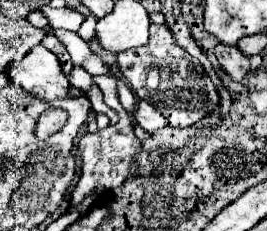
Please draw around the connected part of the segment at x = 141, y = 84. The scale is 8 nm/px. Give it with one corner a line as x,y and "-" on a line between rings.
151,25
149,29
149,41
145,45
129,49
115,59
115,65
127,79
131,91
139,99
149,99
149,103
153,103
153,107
157,107
157,111
165,115
171,127
189,127
211,111
219,109
217,89
205,75
201,63
175,43
167,27

